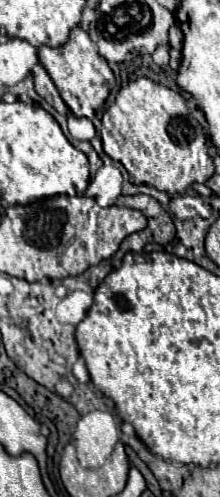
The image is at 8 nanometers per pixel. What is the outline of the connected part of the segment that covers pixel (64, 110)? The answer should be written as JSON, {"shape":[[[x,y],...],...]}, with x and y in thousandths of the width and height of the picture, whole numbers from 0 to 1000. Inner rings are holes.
{"shape":[[[168,131],[168,135],[150,139],[150,163],[159,163],[159,183],[168,183],[259,227],[277,227],[277,231],[323,231],[323,227],[314,227],[314,215],[277,203],[277,195],[268,195],[268,187],[259,187],[259,175],[241,171],[232,155],[214,151],[214,143],[205,143],[186,131]]]}

